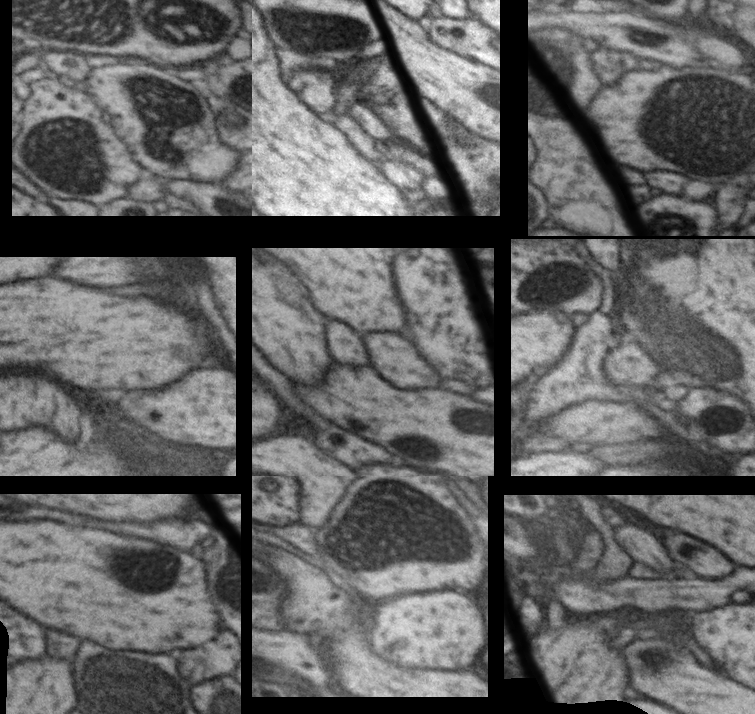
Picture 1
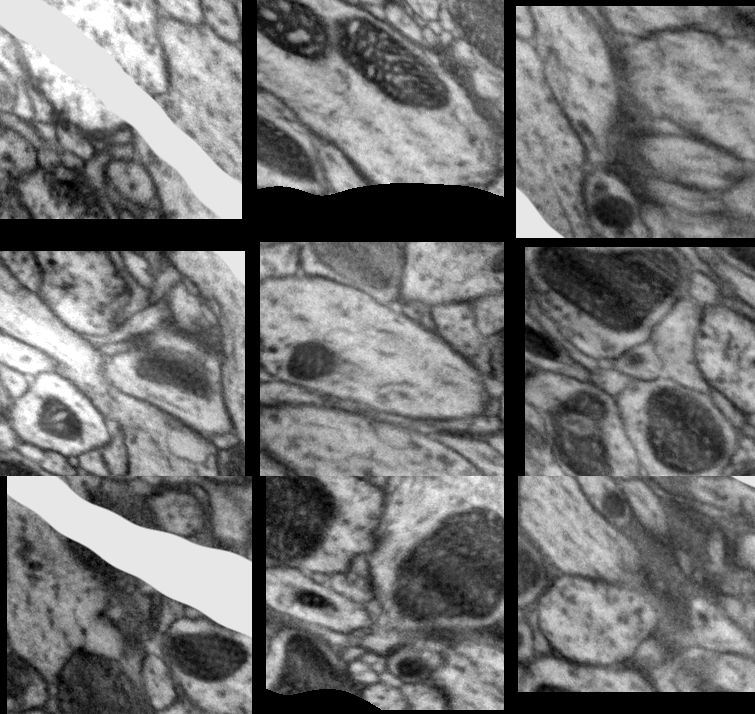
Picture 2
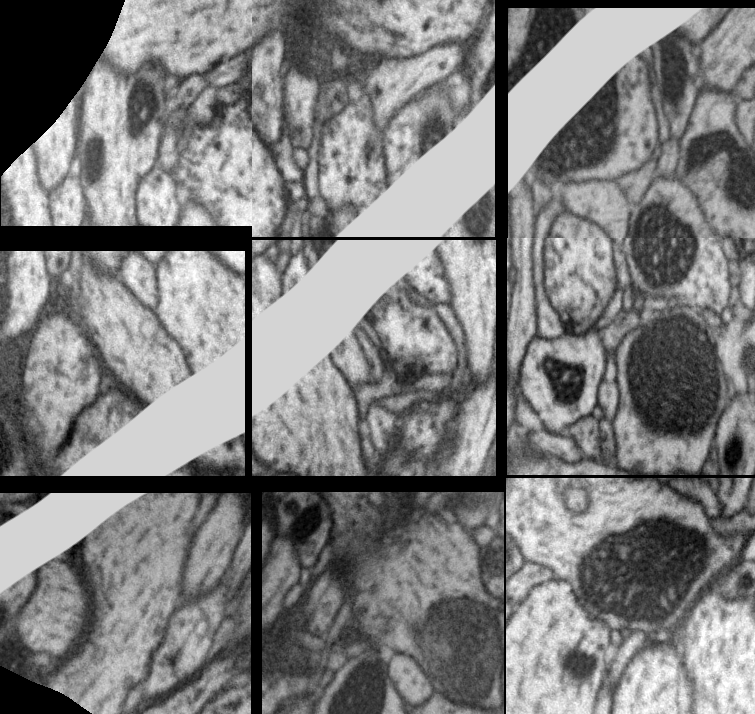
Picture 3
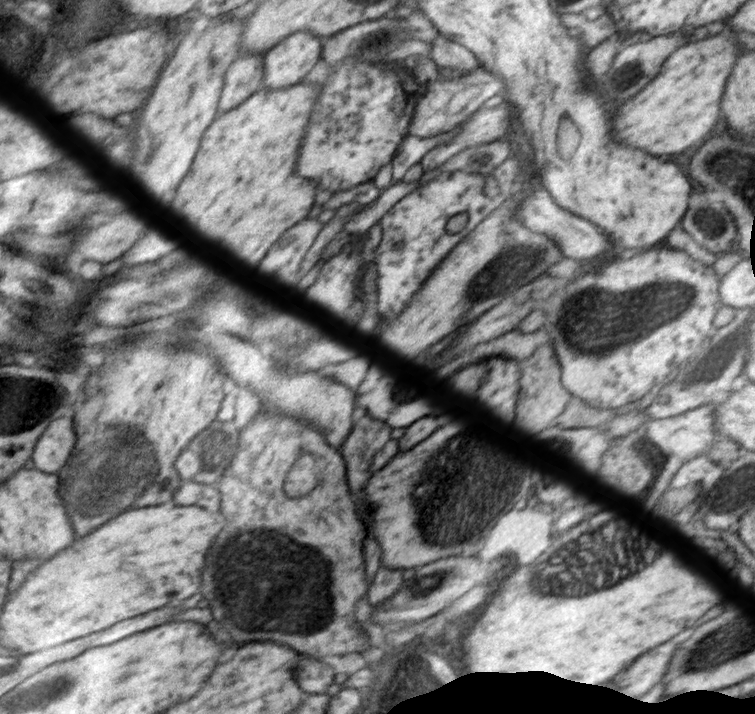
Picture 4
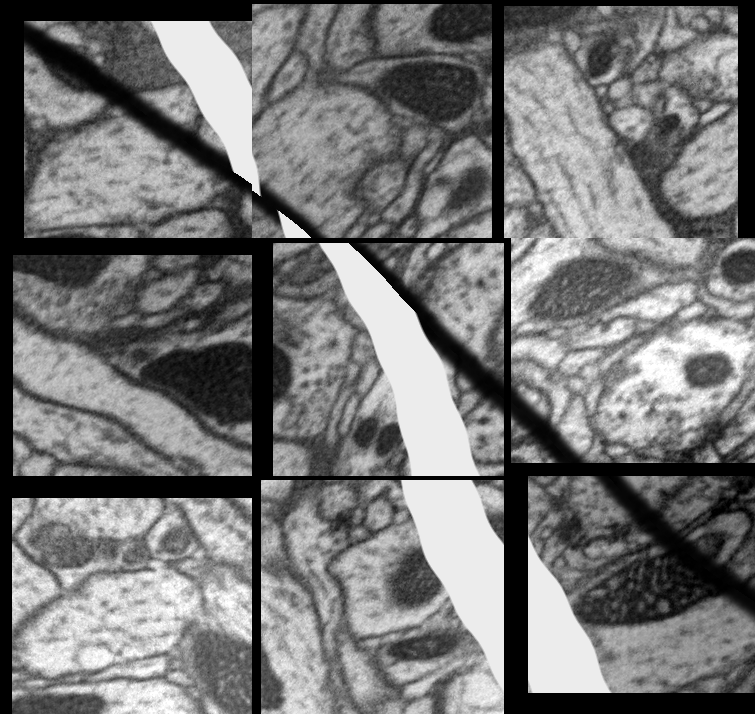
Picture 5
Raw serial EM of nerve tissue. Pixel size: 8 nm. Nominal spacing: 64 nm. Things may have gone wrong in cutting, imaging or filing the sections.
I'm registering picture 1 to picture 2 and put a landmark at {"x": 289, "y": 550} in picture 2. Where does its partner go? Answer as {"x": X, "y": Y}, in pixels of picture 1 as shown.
{"x": 687, "y": 88}

